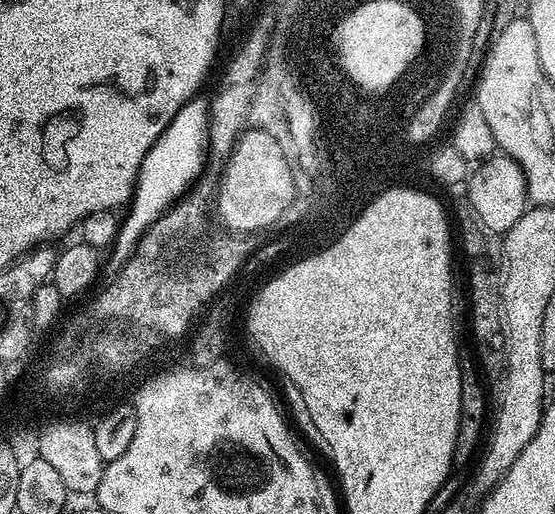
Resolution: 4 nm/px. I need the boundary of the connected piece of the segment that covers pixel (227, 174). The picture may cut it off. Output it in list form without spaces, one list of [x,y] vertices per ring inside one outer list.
[[[248,135],[247,141],[236,145],[227,165],[221,170],[219,192],[213,201],[214,212],[219,212],[227,228],[224,230],[255,235],[262,225],[271,221],[271,217],[279,217],[279,209],[283,209],[283,205],[287,205],[287,197],[291,197],[288,172],[281,149],[269,135]]]

